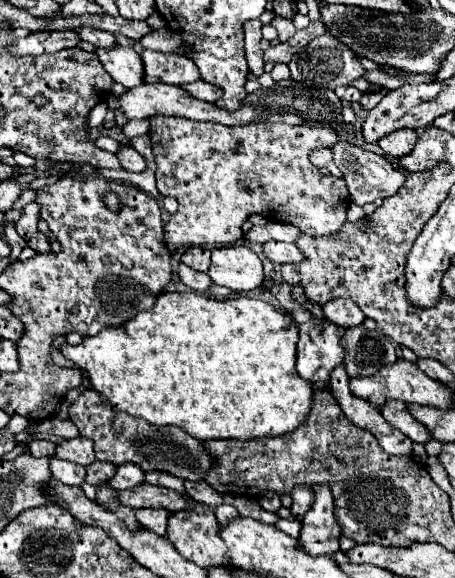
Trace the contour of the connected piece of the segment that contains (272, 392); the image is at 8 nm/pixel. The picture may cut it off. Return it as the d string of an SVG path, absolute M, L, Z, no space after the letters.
M164 292L152 310L120 328L88 336L76 346L64 344L62 354L88 370L94 388L112 404L112 410L140 416L156 426L178 426L198 440L252 440L292 432L312 410L314 386L296 372L298 334L292 314L278 312L264 300L214 300L198 292Z

